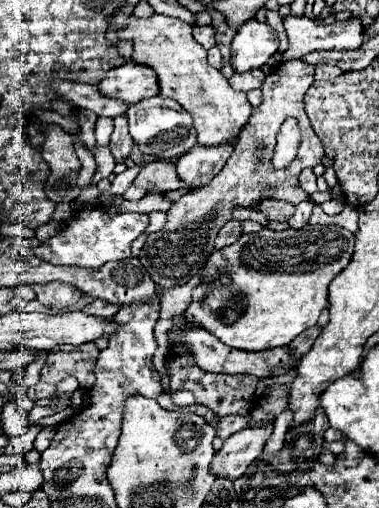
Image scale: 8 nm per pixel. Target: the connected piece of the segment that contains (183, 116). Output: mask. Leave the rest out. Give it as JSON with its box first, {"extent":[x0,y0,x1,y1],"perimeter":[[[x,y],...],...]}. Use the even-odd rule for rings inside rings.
{"extent":[127,95,197,161],"perimeter":[[[159,95],[143,99],[129,107],[127,119],[129,119],[129,133],[143,155],[151,155],[161,161],[173,161],[183,153],[187,153],[193,145],[197,145],[191,115],[183,107],[179,107],[173,99],[163,99]]]}

